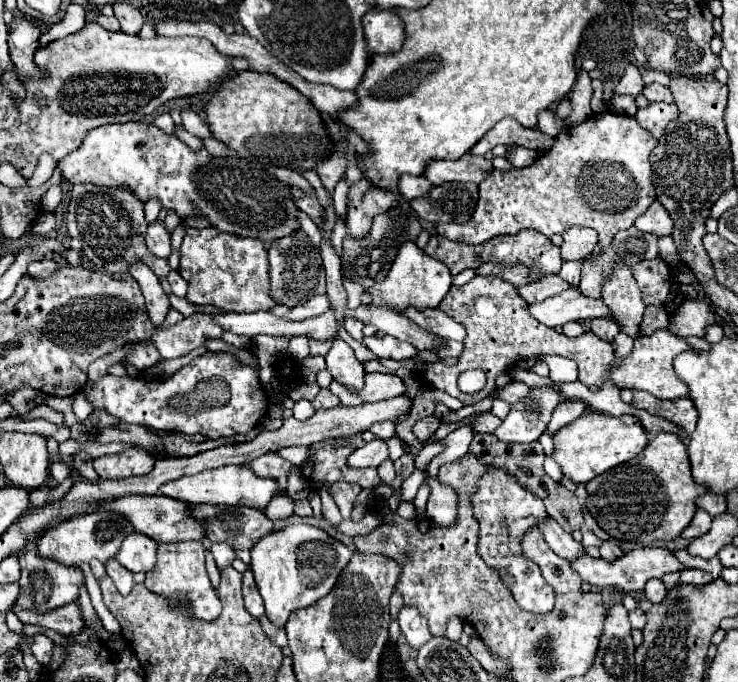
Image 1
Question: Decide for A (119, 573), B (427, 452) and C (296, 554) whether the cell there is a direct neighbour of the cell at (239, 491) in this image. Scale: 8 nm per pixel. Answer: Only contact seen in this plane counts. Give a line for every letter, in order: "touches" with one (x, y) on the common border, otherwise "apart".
A: apart
B: apart
C: apart

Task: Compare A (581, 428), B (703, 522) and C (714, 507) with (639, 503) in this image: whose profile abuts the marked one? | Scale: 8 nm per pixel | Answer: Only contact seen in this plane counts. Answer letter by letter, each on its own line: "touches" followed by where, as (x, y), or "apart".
A: touches (620, 463)
B: touches (689, 522)
C: touches (697, 497)

